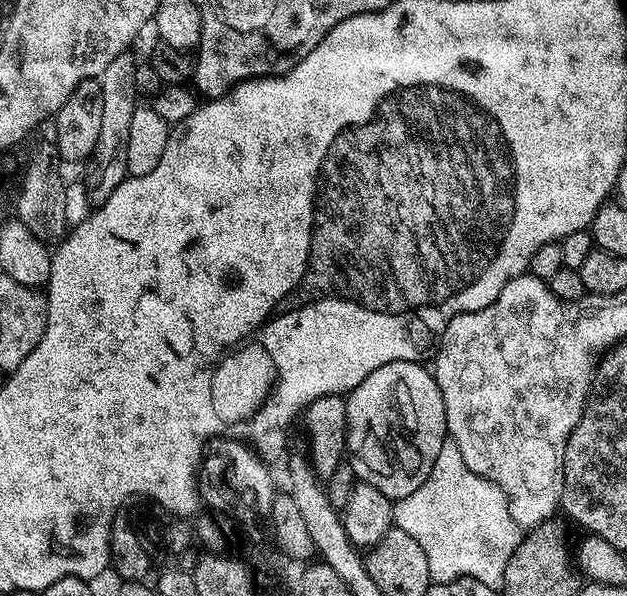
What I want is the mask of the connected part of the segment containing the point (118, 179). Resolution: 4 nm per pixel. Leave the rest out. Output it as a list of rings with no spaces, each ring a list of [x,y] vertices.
[[[130,51],[117,54],[109,66],[98,76],[101,86],[101,135],[97,137],[97,146],[93,153],[95,160],[95,177],[89,183],[89,196],[96,205],[101,205],[127,179],[127,147],[129,146],[129,126],[135,109],[141,100],[137,86],[139,64],[131,57]]]

